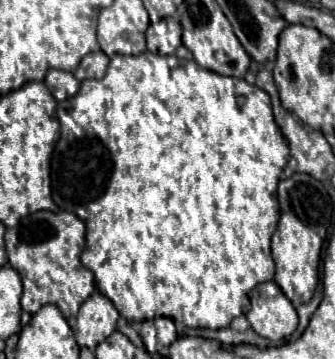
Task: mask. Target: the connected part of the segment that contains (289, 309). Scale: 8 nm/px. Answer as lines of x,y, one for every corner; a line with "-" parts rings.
275,281
259,283
249,293
249,299
251,311
247,313
247,319
253,331
261,337
279,341
297,329
297,311

